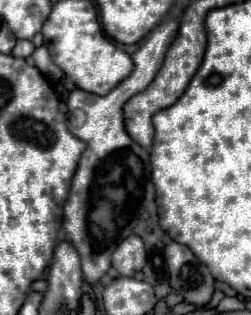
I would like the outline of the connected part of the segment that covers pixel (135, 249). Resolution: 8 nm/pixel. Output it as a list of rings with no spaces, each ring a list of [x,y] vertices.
[[[129,235],[127,239],[123,239],[123,243],[119,243],[119,247],[111,257],[111,265],[117,269],[117,273],[127,277],[133,277],[135,273],[139,273],[145,261],[147,261],[145,245],[139,235]]]

